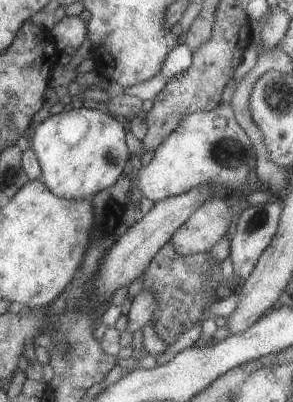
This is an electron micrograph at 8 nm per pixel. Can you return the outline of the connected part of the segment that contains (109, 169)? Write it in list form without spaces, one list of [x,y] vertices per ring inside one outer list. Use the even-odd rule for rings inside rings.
[[[67,107],[62,112],[50,115],[35,127],[29,141],[40,165],[40,179],[44,186],[63,199],[90,199],[98,191],[113,185],[123,171],[123,165],[131,157],[125,146],[125,131],[115,118],[95,108]]]

